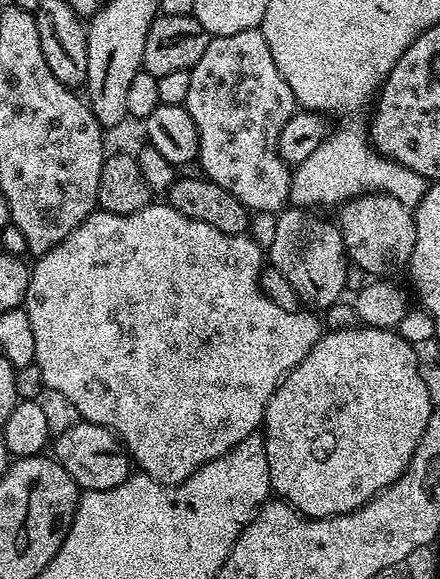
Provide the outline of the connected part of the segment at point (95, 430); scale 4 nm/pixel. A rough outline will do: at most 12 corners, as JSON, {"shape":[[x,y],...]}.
{"shape":[[84,419],[53,437],[52,456],[79,489],[132,475],[125,444]]}

